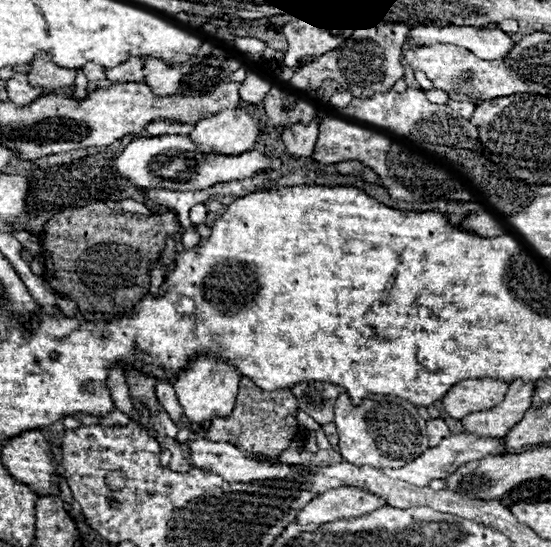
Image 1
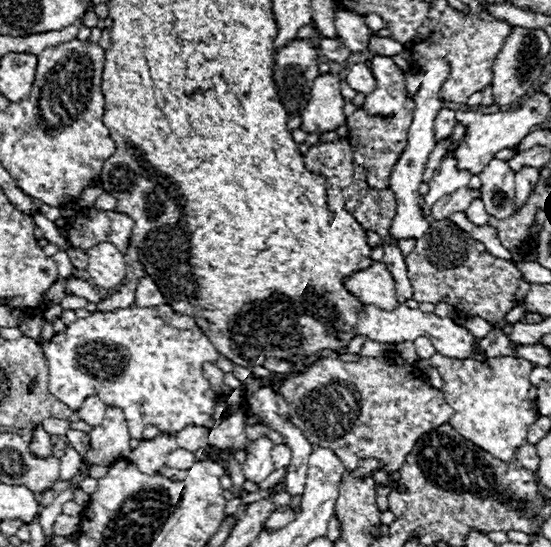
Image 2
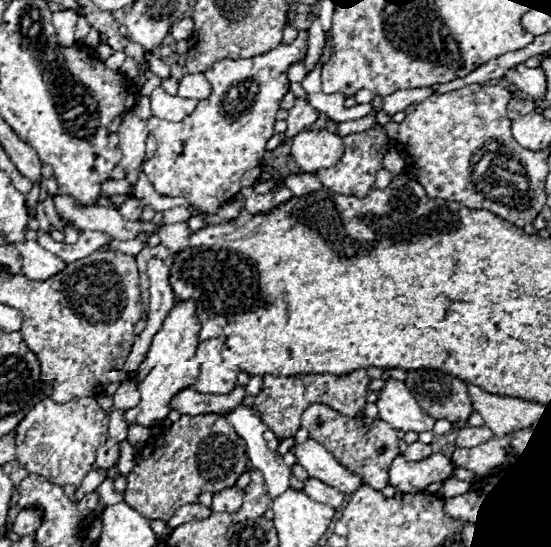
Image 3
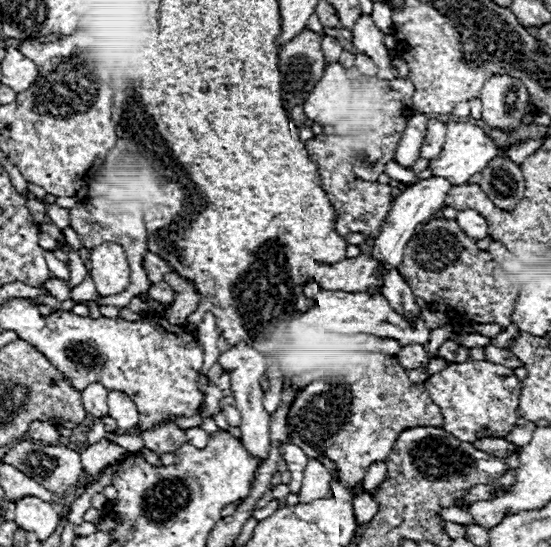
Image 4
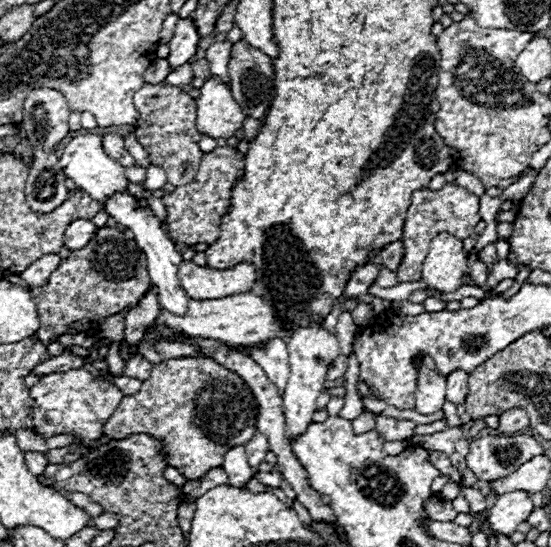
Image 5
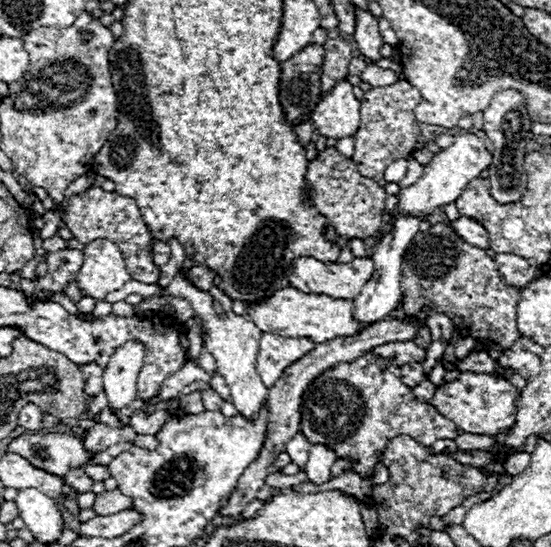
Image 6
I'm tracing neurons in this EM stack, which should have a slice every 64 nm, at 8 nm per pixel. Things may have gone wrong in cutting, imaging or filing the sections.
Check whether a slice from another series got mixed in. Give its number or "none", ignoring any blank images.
1

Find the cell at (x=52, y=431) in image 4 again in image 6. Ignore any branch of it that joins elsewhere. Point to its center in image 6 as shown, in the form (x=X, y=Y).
(x=32, y=416)

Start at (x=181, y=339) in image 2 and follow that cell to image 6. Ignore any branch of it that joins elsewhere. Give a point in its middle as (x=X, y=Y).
(x=84, y=342)

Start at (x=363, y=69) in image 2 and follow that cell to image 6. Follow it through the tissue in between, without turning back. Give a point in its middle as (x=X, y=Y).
(x=375, y=76)

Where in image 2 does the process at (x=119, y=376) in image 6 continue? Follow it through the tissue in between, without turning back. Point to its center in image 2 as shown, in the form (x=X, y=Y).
(x=109, y=442)

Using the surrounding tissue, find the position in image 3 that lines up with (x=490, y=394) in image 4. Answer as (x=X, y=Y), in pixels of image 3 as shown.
(x=62, y=453)

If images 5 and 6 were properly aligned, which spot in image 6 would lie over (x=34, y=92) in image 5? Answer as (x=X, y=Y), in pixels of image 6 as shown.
(x=520, y=91)

